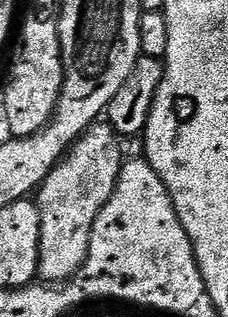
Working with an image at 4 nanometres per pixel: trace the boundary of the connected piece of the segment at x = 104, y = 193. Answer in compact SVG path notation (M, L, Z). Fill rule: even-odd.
M97 123L72 146L63 161L50 171L35 194L36 206L40 208L40 272L39 276L48 283L67 283L80 272L88 258L92 228L108 200L114 195L114 187L120 178L126 154L120 150L121 138L107 123Z

